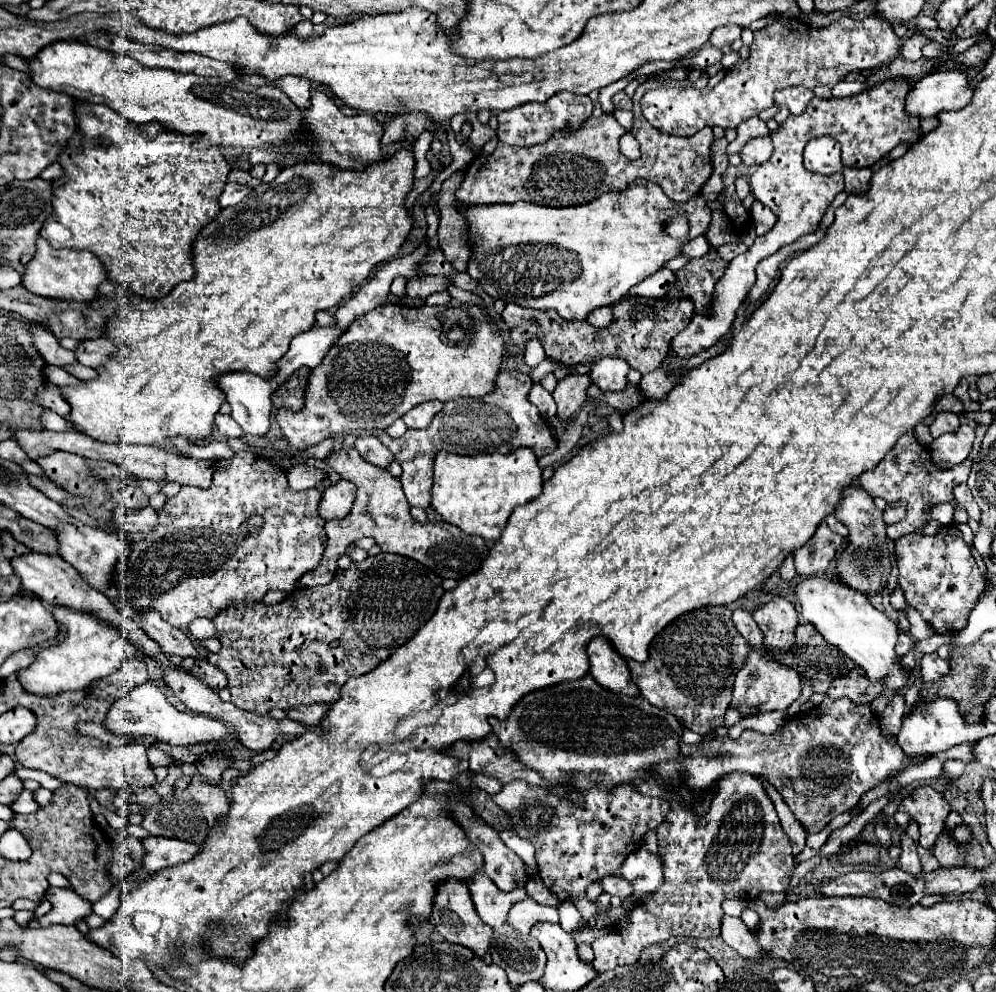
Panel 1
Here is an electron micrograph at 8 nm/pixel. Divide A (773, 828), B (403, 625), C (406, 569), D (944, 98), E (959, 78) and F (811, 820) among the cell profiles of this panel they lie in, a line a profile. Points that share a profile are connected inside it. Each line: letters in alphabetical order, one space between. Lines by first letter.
A
B C
D E
F

